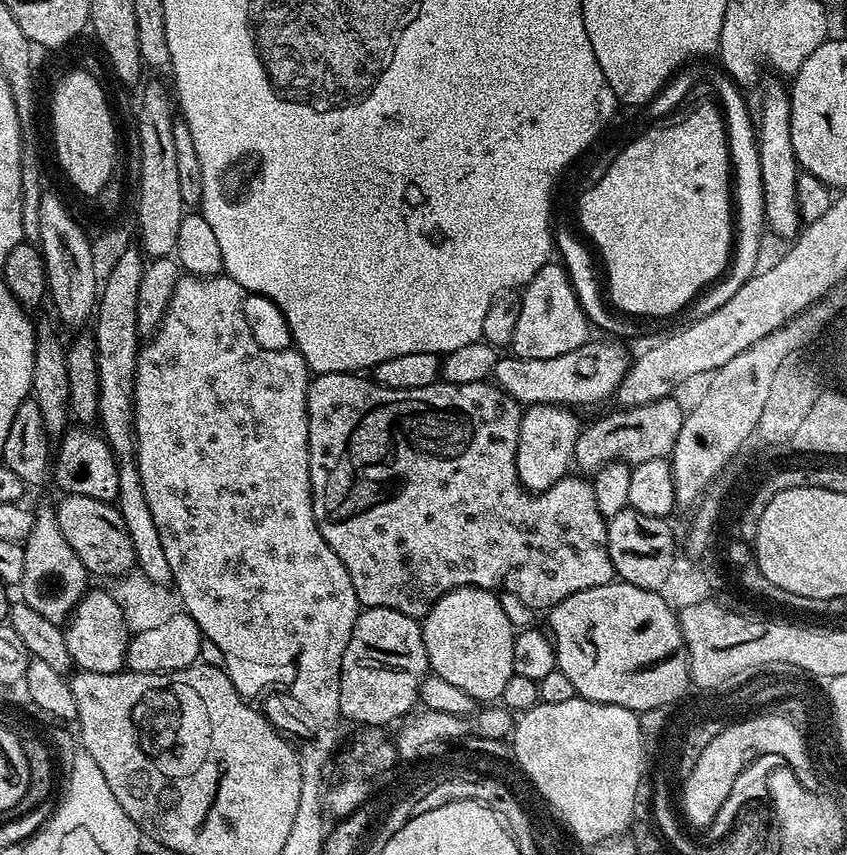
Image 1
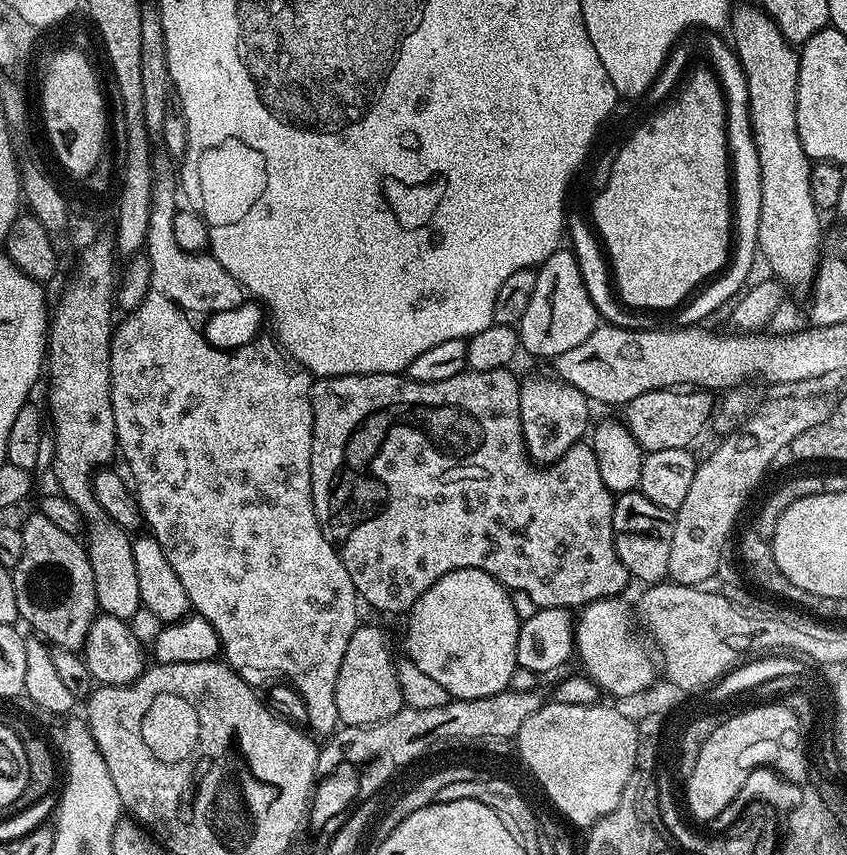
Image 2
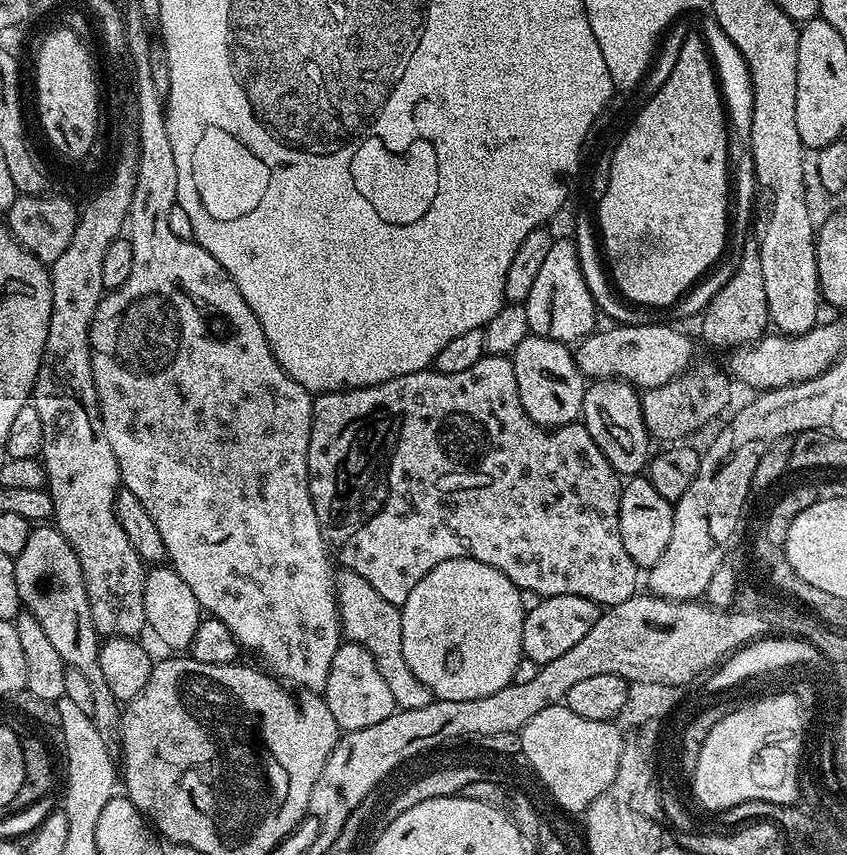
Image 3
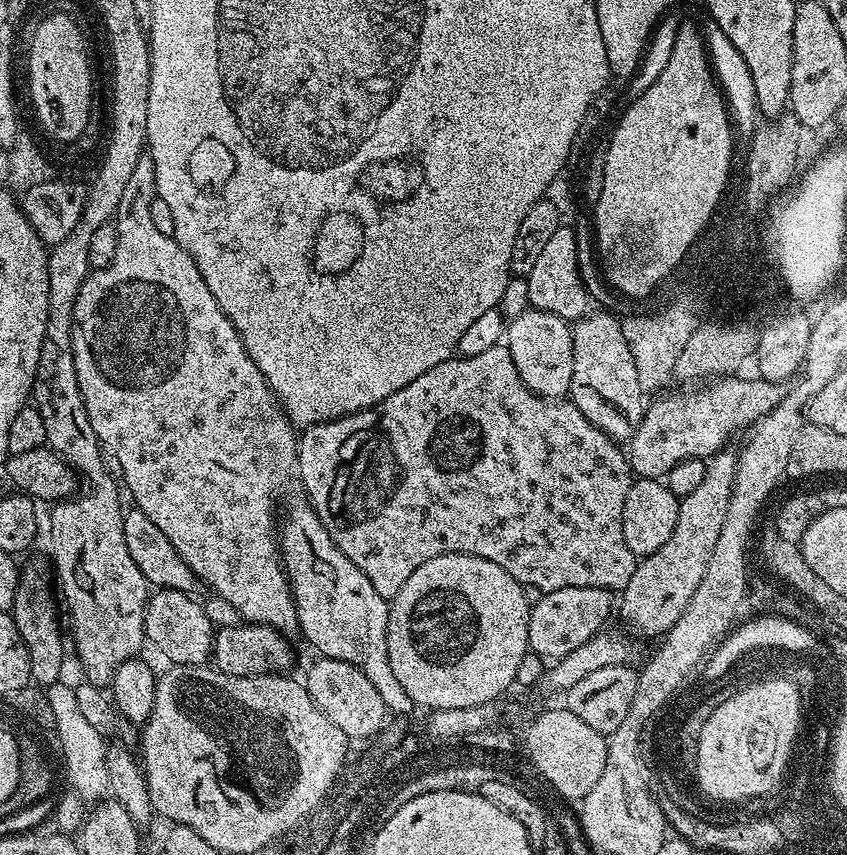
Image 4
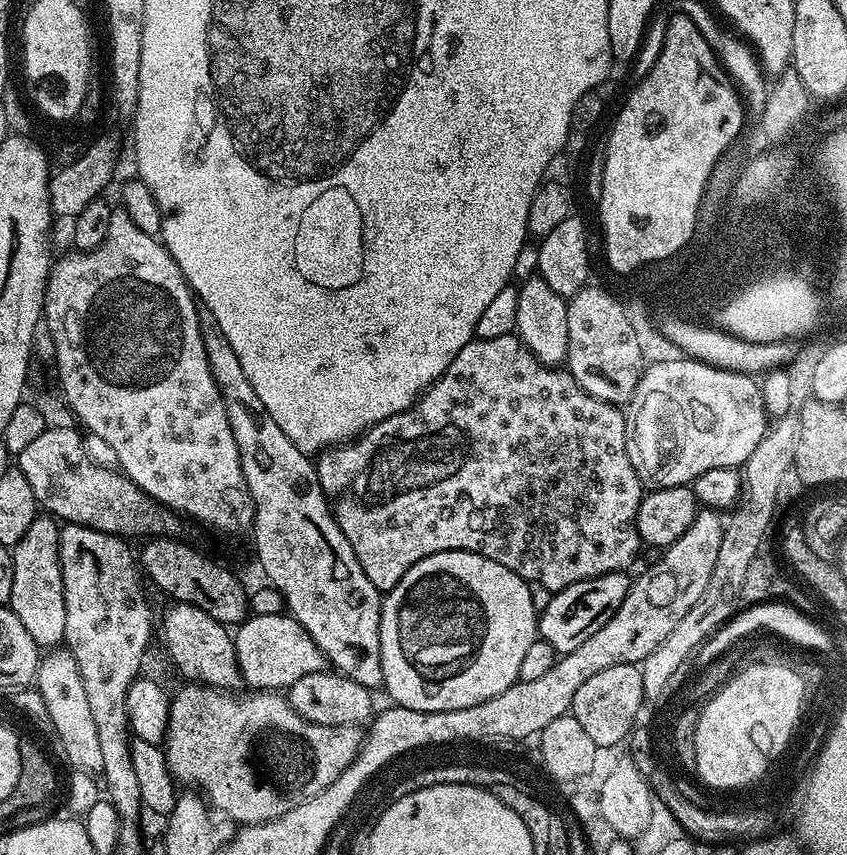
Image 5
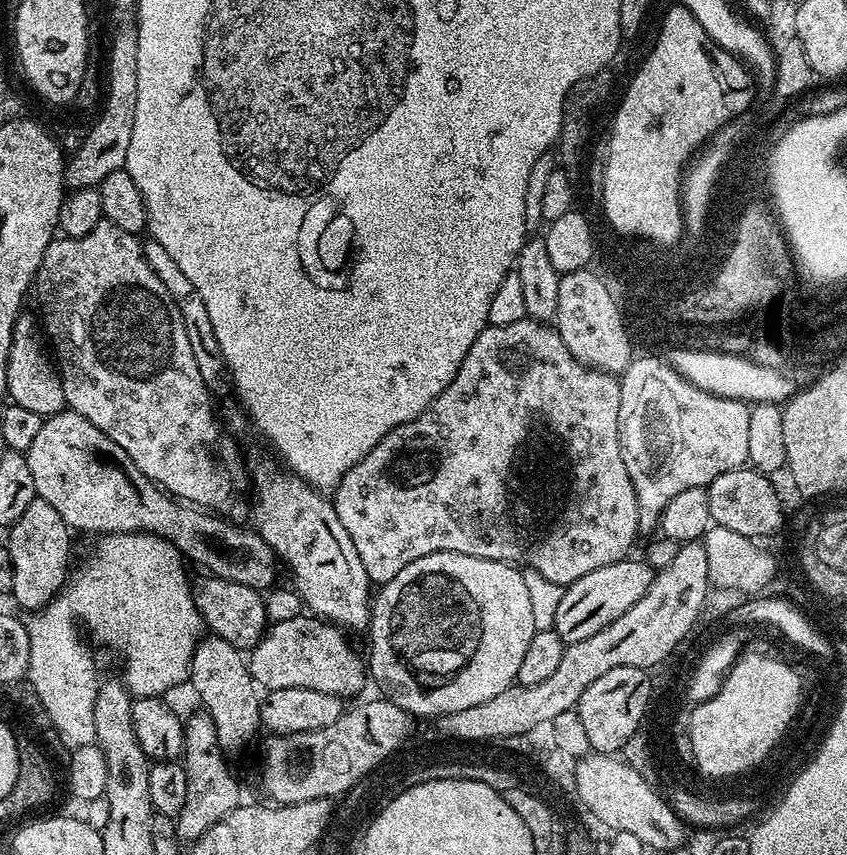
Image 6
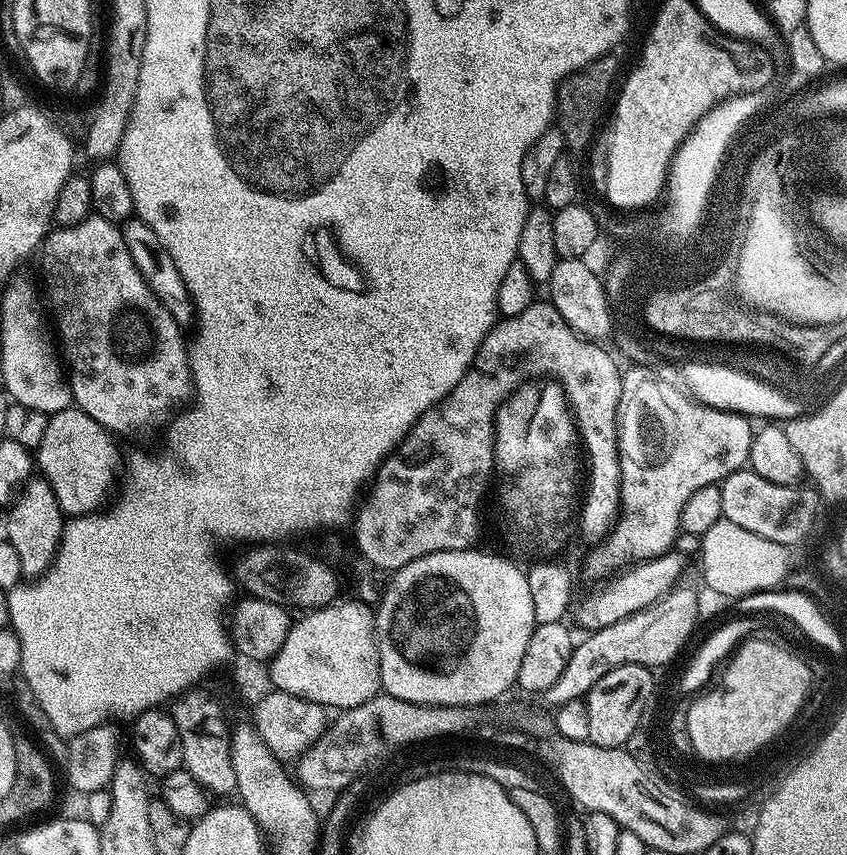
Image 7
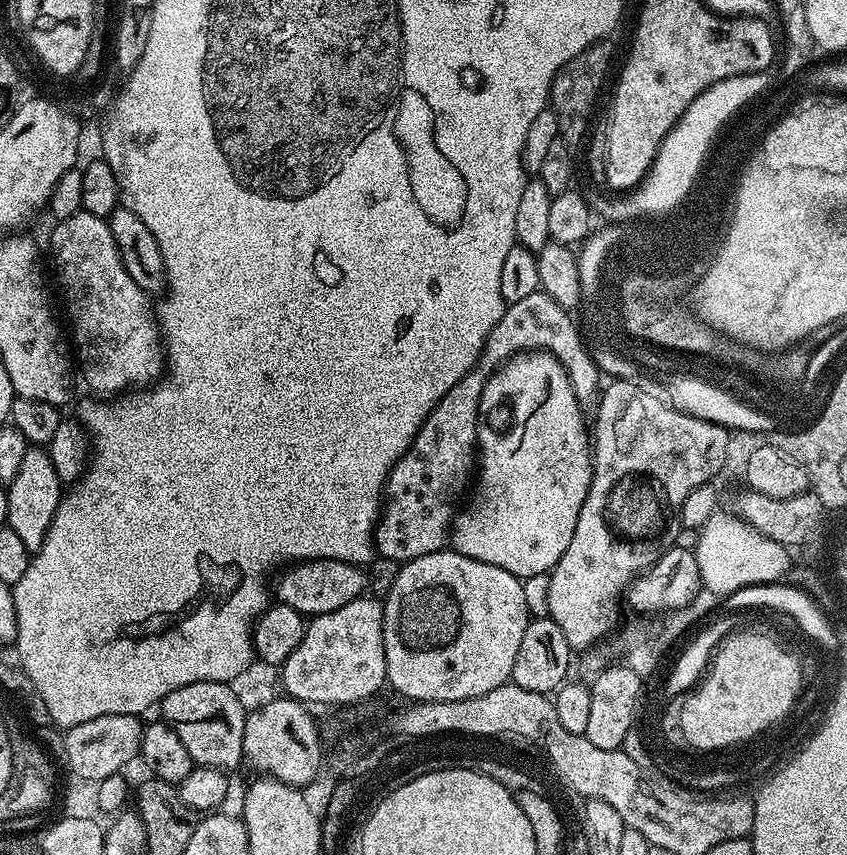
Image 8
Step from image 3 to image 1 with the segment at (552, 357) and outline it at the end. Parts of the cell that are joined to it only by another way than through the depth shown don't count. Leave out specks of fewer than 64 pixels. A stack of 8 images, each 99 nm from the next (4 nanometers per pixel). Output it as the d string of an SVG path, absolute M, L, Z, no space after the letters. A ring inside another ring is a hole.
M558 404L529 405L522 413L519 426L519 442L516 451L516 469L520 484L530 492L544 492L550 486L560 481L572 468L575 459L577 439L582 431L577 416L569 407Z

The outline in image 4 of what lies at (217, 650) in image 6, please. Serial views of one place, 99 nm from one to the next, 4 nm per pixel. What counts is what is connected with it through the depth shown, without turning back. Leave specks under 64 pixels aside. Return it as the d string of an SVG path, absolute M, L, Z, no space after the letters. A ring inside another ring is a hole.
M156 590L148 597L144 615L144 635L167 653L173 665L209 663L214 643L214 627L208 612L187 592Z

